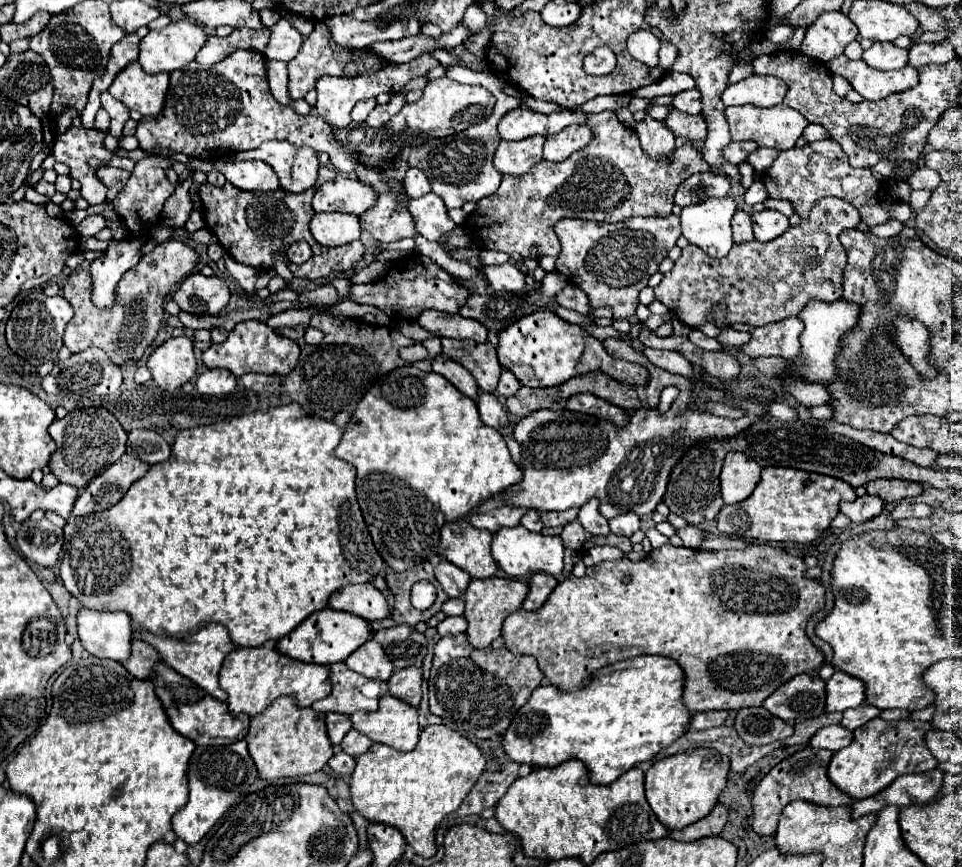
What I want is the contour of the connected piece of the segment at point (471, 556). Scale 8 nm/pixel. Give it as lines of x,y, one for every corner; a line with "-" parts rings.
466,521
446,523
442,527
440,555
468,571
472,577
492,577
498,571
498,563
490,551
492,533
472,527

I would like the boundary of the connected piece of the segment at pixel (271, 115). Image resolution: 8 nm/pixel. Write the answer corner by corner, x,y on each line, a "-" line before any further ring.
238,49
220,63
208,67
208,69
178,69
170,73
170,89
166,95
166,105
160,111
158,117
142,117
138,121
136,137
140,141
140,147
148,153
154,155
170,155
172,151
186,153
188,157
196,159
216,159
216,157
228,157
230,153
236,151
246,151
246,149
256,149
264,141
278,139
278,141
290,141
296,147
312,147
316,151
326,151
330,155
330,161
334,169
346,175
354,175
356,165
360,163
356,151
348,143
338,143
332,127
322,121
322,117
312,117
312,115
298,115
294,113
288,105
278,103
268,87
268,75
266,75
266,57
262,53
254,51
244,51

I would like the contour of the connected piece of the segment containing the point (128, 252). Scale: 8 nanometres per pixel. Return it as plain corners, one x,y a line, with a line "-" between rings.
140,237
112,241
110,247
104,251
104,257
90,263
90,275
92,275
90,295
98,309
112,309
116,305
118,297
116,285
120,277
140,260
144,243
144,239

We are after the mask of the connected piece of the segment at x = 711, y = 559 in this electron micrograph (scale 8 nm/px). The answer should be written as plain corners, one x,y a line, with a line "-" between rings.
670,543
652,549
650,559
640,559
640,561
630,561
630,559
618,559
618,561
602,561
598,565
592,565
586,569
584,577
570,577
562,583
556,585
556,589
550,593
546,603
538,611
524,611
518,609
506,617
502,625
502,637
506,641
506,649
518,655
532,655
538,661
538,667
544,673
546,683
556,685
560,691
576,691
580,685
586,683
590,673
596,673
598,669
624,661
628,657
636,655
666,655
674,661
684,671
684,705
688,711
698,713
698,711
714,711
714,709
726,709
726,711
738,711
742,707
758,707
762,701
774,693
780,685
790,681
794,675
808,673
822,663
822,653
812,645
812,641
806,637
806,621
812,613
824,607
824,587
816,579
806,579
804,577
806,565
802,557
792,557
784,553
780,547
770,547
770,545
758,545
750,543
746,549
728,549
728,551
704,551
704,549
688,549
688,547
674,547

